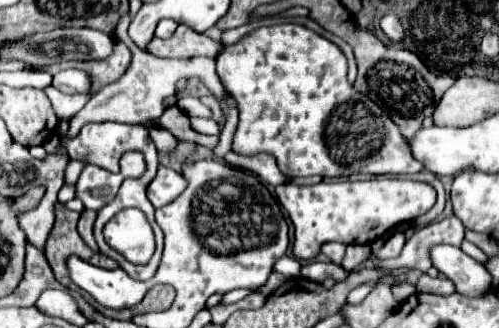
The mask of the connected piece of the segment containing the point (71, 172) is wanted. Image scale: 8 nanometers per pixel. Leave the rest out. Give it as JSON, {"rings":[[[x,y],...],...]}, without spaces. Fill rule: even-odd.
{"rings":[[[70,160],[68,168],[66,168],[66,178],[64,180],[68,184],[76,184],[76,180],[78,180],[80,172],[84,170],[84,166],[86,166],[86,162],[82,162],[82,160]]]}

